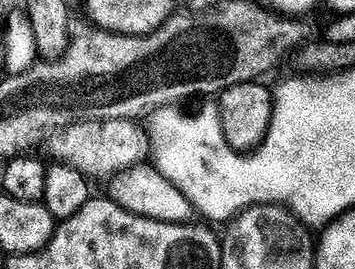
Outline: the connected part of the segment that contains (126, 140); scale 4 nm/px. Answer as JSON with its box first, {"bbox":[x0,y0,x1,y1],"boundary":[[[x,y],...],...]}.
{"bbox":[52,120,146,177],"boundary":[[[86,120],[72,121],[63,128],[61,135],[52,139],[53,160],[67,167],[77,167],[83,175],[111,177],[119,171],[137,166],[146,155],[146,139],[136,128],[133,120]]]}

